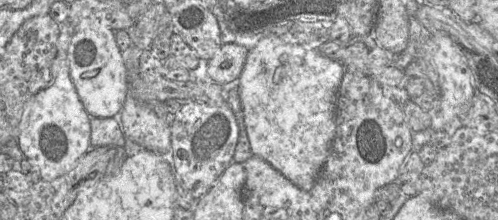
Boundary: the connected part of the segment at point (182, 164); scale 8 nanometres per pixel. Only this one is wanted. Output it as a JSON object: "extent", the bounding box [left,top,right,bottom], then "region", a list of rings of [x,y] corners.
{"extent":[168,101,239,200],"region":[[[192,101],[185,103],[175,114],[171,128],[171,151],[168,160],[181,182],[199,200],[233,162],[239,138],[236,118],[226,102],[220,106]]]}

